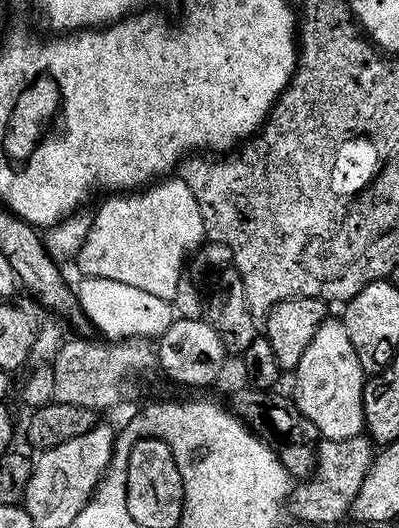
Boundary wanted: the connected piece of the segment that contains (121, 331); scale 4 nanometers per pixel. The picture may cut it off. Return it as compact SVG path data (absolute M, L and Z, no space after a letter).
M83 277L77 285L79 306L83 309L83 317L95 324L95 329L100 338L111 343L126 343L128 341L141 341L144 343L154 342L165 335L169 327L177 320L177 310L170 301L157 299L156 295L149 295L140 288L129 287L126 283L113 282L111 279Z

